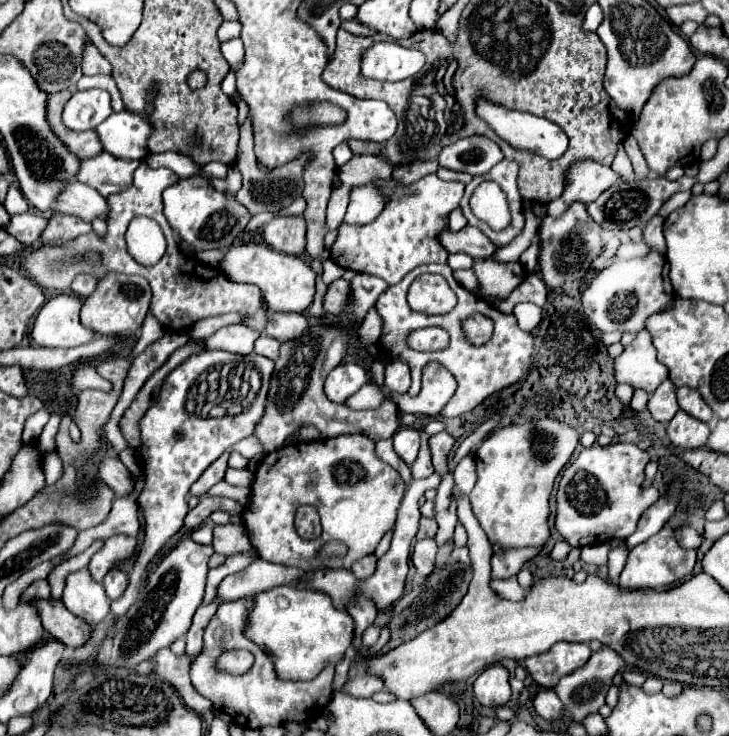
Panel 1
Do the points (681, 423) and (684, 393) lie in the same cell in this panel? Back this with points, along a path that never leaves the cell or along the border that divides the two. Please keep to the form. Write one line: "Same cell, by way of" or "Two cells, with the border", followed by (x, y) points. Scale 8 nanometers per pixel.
Two cells, with the border (681, 409), (684, 410), (684, 412), (690, 414), (690, 416), (693, 416), (694, 418), (701, 420), (702, 422), (707, 422), (711, 424)

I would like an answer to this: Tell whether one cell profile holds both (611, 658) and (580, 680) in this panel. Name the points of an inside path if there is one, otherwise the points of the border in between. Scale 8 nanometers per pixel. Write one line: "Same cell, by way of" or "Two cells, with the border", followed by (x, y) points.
Same cell, by way of (596, 658)

